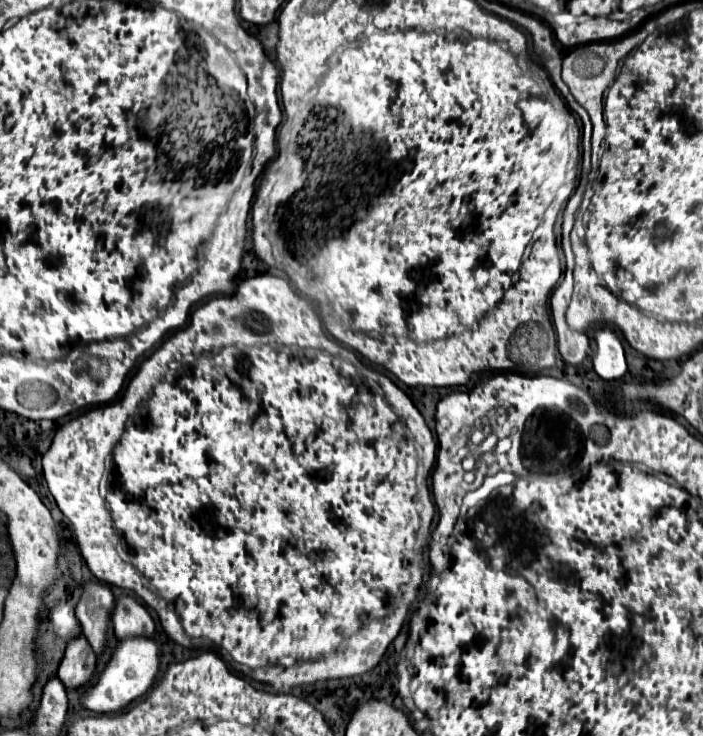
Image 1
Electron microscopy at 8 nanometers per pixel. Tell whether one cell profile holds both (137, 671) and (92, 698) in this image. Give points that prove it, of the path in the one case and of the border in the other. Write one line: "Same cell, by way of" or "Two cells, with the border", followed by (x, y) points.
Same cell, by way of (130, 663)

